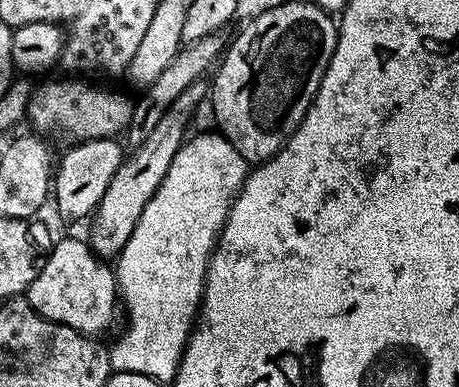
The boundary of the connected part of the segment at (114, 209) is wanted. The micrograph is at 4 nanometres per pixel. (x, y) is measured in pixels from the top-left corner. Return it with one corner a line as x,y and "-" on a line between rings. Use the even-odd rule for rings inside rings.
206,80
193,83
193,87
187,87
181,91
181,96
161,115
157,127
149,133
147,138
124,156
121,167
117,167
117,175
113,175
113,183
109,183
105,195
101,199
98,209
93,214
91,225
91,237
89,244
96,254
103,259
118,258
119,252
129,243
129,235
133,235
133,227
137,227
137,219
141,219
141,211
145,211
145,203
153,199
157,187
165,179
169,171
169,163
173,163
173,155
184,143
188,136
187,128
199,109
199,104
206,102
209,97
209,85

